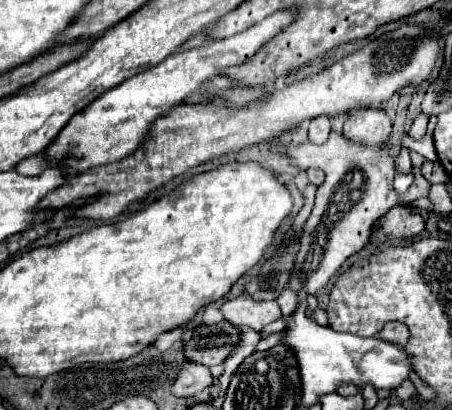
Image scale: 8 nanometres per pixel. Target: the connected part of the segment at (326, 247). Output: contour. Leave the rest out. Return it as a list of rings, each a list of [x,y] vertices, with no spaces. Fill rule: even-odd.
[[[332,132],[326,144],[318,146],[318,144],[310,144],[308,142],[308,144],[302,144],[298,148],[288,150],[288,154],[294,158],[294,162],[300,168],[316,166],[316,168],[324,170],[324,174],[326,174],[324,184],[316,192],[316,204],[312,208],[312,214],[310,214],[310,218],[304,224],[304,232],[300,236],[300,250],[296,254],[296,262],[294,262],[294,268],[292,268],[288,286],[286,286],[288,290],[294,290],[294,292],[306,290],[308,296],[316,296],[328,284],[328,280],[340,270],[340,266],[352,254],[356,254],[360,248],[364,248],[364,244],[370,238],[372,224],[380,216],[384,216],[392,206],[402,204],[402,200],[400,200],[398,192],[392,186],[392,182],[394,182],[392,154],[388,154],[388,150],[384,150],[384,148],[382,150],[380,148],[370,150],[368,146],[354,144],[354,142],[346,140],[346,138],[342,138],[338,132]]]

